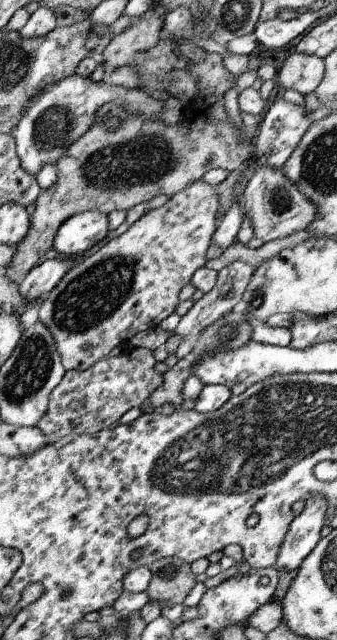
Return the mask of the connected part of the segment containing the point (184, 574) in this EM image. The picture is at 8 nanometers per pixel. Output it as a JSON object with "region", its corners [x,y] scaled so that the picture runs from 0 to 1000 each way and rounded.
{"region":[[[484,870],[445,884],[451,897],[433,927],[442,938],[540,944],[573,916],[579,902],[564,881],[531,870]]]}

